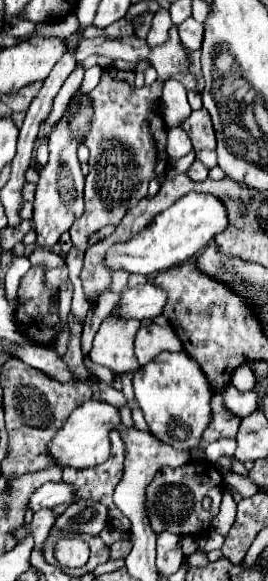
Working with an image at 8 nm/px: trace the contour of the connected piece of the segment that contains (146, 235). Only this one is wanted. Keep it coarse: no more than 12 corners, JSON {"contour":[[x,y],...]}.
{"contour":[[189,192],[105,254],[149,276],[193,258],[227,228],[225,206]]}

